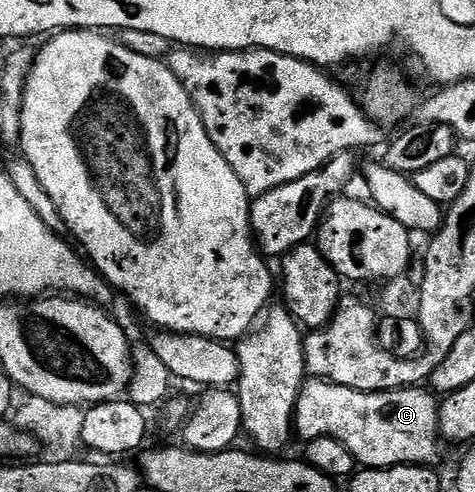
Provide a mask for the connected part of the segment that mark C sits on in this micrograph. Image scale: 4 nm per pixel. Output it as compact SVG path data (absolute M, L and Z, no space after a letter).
M311 378L302 384L298 410L294 412L296 435L302 441L316 437L332 437L352 453L355 464L366 469L400 467L403 465L434 465L442 451L444 440L438 428L439 400L425 386L407 387L400 391L357 391L344 385Z

